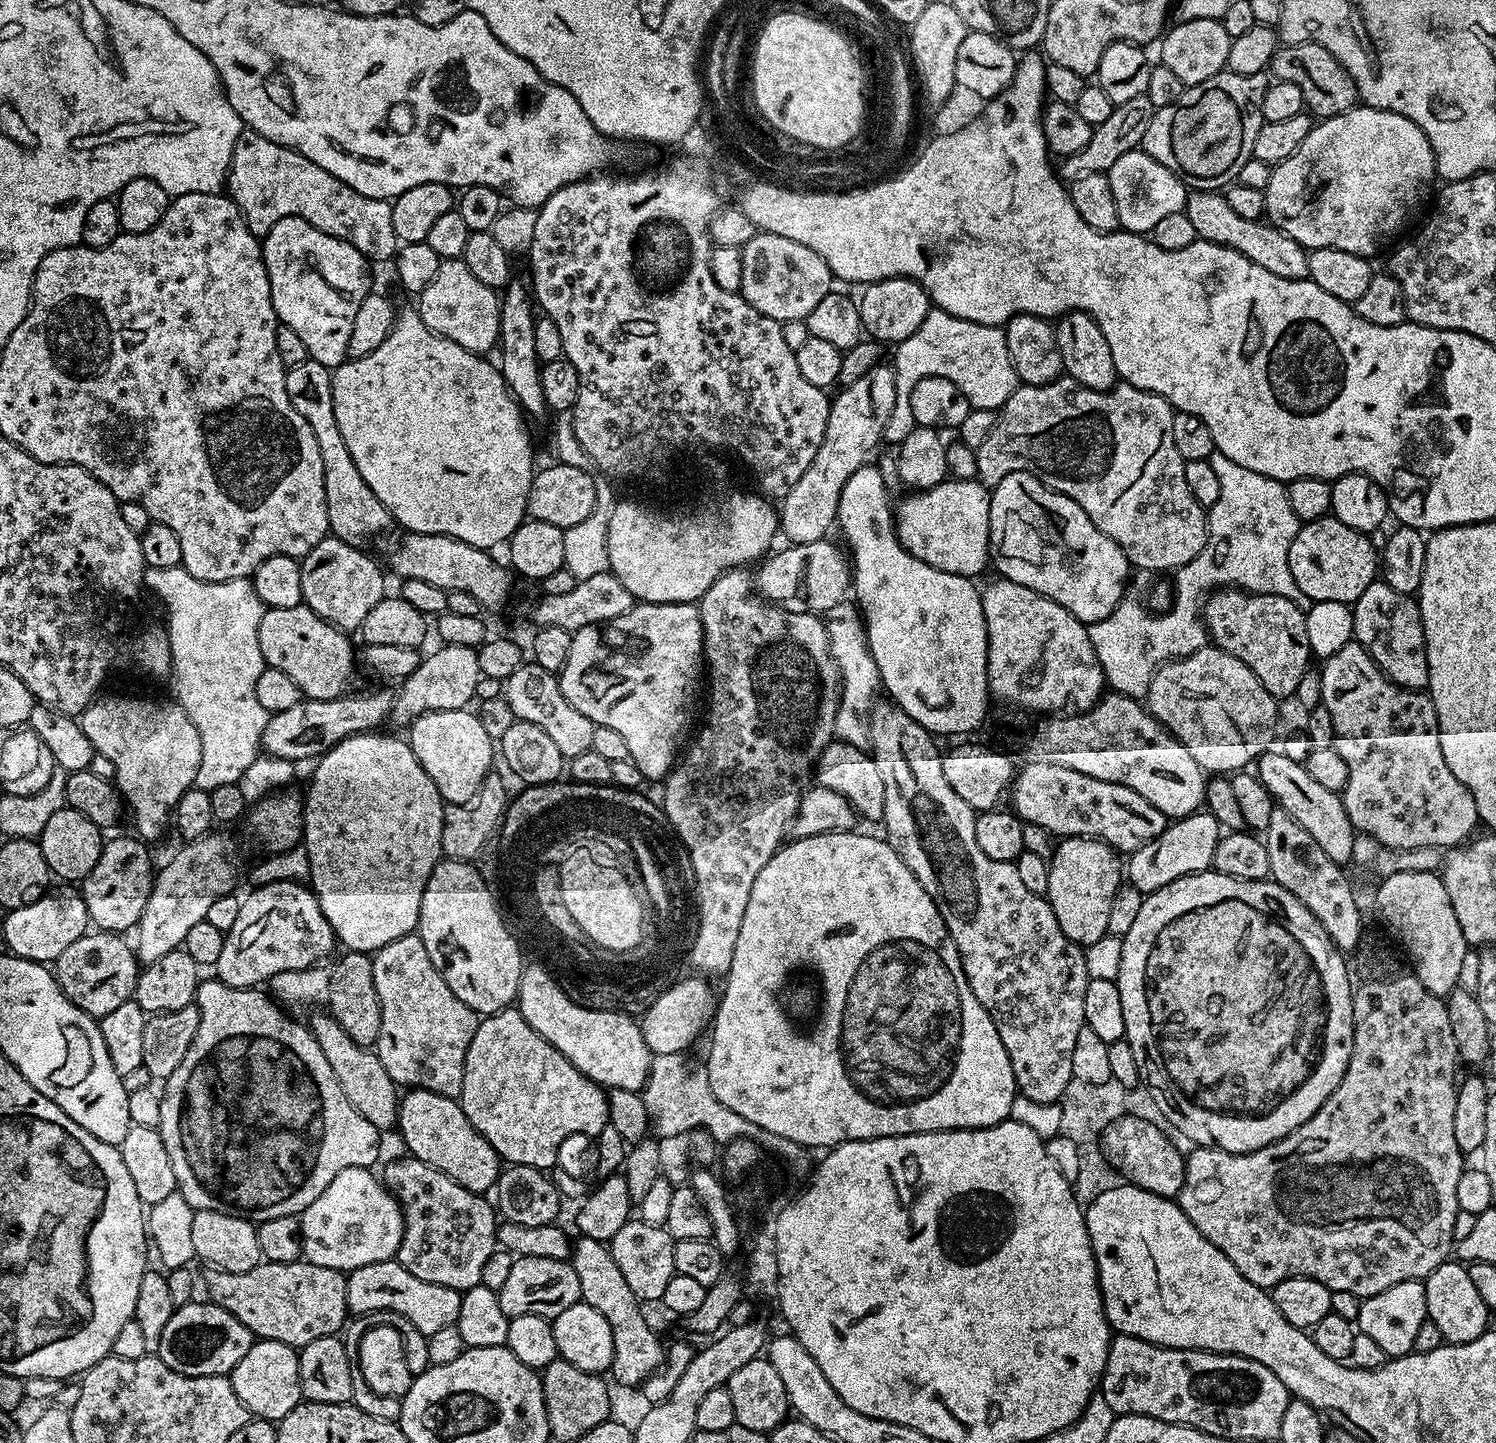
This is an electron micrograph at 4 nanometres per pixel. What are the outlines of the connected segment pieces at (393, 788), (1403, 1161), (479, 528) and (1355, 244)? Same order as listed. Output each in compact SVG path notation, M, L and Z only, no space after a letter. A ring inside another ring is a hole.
M379 731L363 732L357 736L348 736L329 748L323 756L315 761L316 769L312 772L312 781L308 784L308 796L303 797L304 802L304 838L302 847L310 858L310 887L312 893L318 898L318 906L322 906L322 914L326 914L326 922L334 930L337 941L349 952L366 952L374 954L382 946L394 942L403 936L411 936L417 931L420 922L420 907L422 894L434 866L440 863L442 853L442 818L446 802L440 797L440 792L434 782L422 770L418 758L414 758L412 748L407 739L396 736L379 736Z
M1397 974L1390 980L1369 980L1361 983L1352 993L1354 1010L1354 1042L1346 1074L1342 1082L1322 1102L1322 1106L1302 1126L1294 1129L1289 1136L1274 1142L1265 1148L1253 1152L1227 1152L1221 1148L1193 1147L1184 1161L1184 1181L1178 1197L1180 1208L1194 1222L1194 1226L1210 1243L1218 1246L1234 1266L1254 1286L1270 1290L1286 1278L1314 1278L1322 1282L1334 1293L1346 1290L1346 1294L1358 1297L1382 1294L1398 1282L1411 1280L1425 1281L1430 1273L1438 1270L1449 1259L1454 1248L1454 1218L1460 1211L1457 1199L1457 1185L1466 1169L1466 1156L1461 1152L1458 1141L1454 1138L1454 1106L1458 1087L1458 1057L1454 1046L1454 1033L1450 1030L1450 1014L1447 1003L1422 986L1419 978L1413 974Z
M401 311L396 318L396 324L390 330L386 342L374 350L374 354L366 354L362 358L347 359L339 368L332 372L332 393L334 394L334 418L340 420L342 438L346 438L350 458L356 460L358 474L364 476L364 481L371 484L374 494L388 507L395 523L405 524L408 532L422 534L453 535L457 540L473 544L476 548L495 549L495 544L503 545L514 534L514 530L526 519L528 510L528 491L534 475L532 468L532 436L528 433L529 421L520 410L519 404L512 397L512 391L504 381L499 367L492 364L483 355L462 350L458 342L450 342L450 338L442 338L426 322L422 322L419 311Z
M1357 106L1337 116L1321 119L1312 127L1310 134L1306 134L1306 142L1302 142L1302 146L1298 146L1296 153L1290 158L1286 158L1279 166L1273 167L1270 182L1263 188L1264 214L1267 223L1271 224L1273 228L1282 229L1290 238L1294 238L1309 250L1337 248L1338 250L1346 250L1350 254L1372 258L1375 257L1374 254L1379 250L1383 240L1394 239L1411 222L1412 215L1419 210L1420 203L1427 198L1428 191L1432 188L1432 180L1436 179L1436 159L1432 153L1430 142L1426 138L1426 134L1422 134L1422 130L1418 130L1418 126L1414 126L1414 122L1410 122L1410 118L1402 118L1402 114L1394 114L1386 110Z

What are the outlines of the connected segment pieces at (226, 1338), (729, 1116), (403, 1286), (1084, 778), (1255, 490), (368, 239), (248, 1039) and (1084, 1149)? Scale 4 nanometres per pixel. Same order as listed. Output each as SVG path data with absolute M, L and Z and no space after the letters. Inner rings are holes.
M193 1302L176 1309L170 1322L166 1322L166 1330L162 1330L162 1338L155 1355L160 1357L170 1370L183 1376L228 1376L246 1358L246 1350L254 1343L251 1330L242 1326L230 1310L222 1310L222 1306L211 1302Z
M660 1054L652 1058L651 1070L642 1095L653 1131L656 1130L659 1137L666 1139L676 1136L682 1138L690 1131L702 1128L710 1132L720 1146L726 1146L734 1140L753 1139L764 1148L768 1143L770 1132L754 1126L752 1122L747 1122L746 1118L735 1114L728 1107L723 1106L722 1102L718 1102L705 1079L694 1081L690 1094L682 1094L682 1061L683 1057L676 1054Z
M395 1258L374 1262L370 1266L355 1268L347 1273L346 1302L349 1313L364 1316L367 1312L393 1312L396 1318L411 1322L424 1336L442 1330L442 1326L456 1323L460 1309L461 1293L450 1286L434 1286L434 1282L422 1282L414 1278Z
M1032 760L1017 771L1010 789L1011 800L1011 811L1025 824L1044 827L1056 838L1099 838L1120 854L1136 852L1146 842L1158 838L1170 823L1162 810L1150 806L1142 794L1134 794L1126 786L1102 782L1090 778L1090 774L1078 774L1078 770L1041 760Z
M1218 451L1208 461L1214 466L1214 474L1218 474L1218 502L1206 512L1206 546L1202 546L1198 558L1175 569L1171 608L1153 614L1138 601L1125 598L1109 616L1087 625L1090 646L1098 654L1105 685L1132 700L1143 701L1147 697L1152 675L1161 664L1181 660L1209 643L1202 613L1204 602L1213 590L1231 586L1246 592L1285 596L1294 606L1305 610L1314 603L1298 590L1294 574L1290 574L1290 546L1302 521L1290 506L1287 487L1274 478L1246 470L1246 466L1238 466L1238 462L1230 462L1230 458Z
M251 130L241 131L236 143L228 167L226 195L242 210L246 226L257 238L267 236L274 222L297 216L342 242L350 242L369 262L391 261L398 251L392 205L387 199L358 194L296 149L270 142Z
M215 978L201 979L194 1001L200 1010L198 1034L194 1034L194 1042L190 1042L190 1050L186 1050L186 1058L182 1058L178 1070L174 1070L163 1085L162 1122L159 1127L162 1142L166 1142L166 1154L170 1154L170 1166L174 1166L176 1187L186 1202L195 1210L229 1212L253 1222L299 1216L306 1206L310 1206L310 1202L314 1202L314 1198L318 1198L318 1194L322 1194L322 1190L326 1190L326 1186L330 1186L330 1182L334 1182L338 1174L342 1174L342 1170L372 1168L380 1156L382 1136L381 1129L370 1126L370 1122L366 1122L366 1118L362 1118L362 1114L350 1106L346 1094L342 1094L342 1086L338 1086L338 1078L334 1078L330 1062L326 1062L326 1056L318 1051L311 1031L305 1025L303 1028L300 1024L294 1024L279 1003L268 1004L269 997L264 997L262 993L251 988L231 988Z
M1072 1079L1067 1084L1066 1090L1060 1099L1060 1105L1063 1110L1061 1133L1079 1144L1078 1176L1072 1185L1076 1201L1081 1206L1092 1204L1099 1195L1106 1194L1109 1190L1118 1189L1119 1186L1126 1183L1124 1176L1110 1166L1108 1160L1104 1157L1103 1151L1097 1145L1085 1146L1085 1144L1090 1142L1095 1143L1107 1124L1107 1117L1102 1117L1102 1112L1099 1109L1100 1098L1104 1091L1106 1090L1103 1085L1093 1085Z

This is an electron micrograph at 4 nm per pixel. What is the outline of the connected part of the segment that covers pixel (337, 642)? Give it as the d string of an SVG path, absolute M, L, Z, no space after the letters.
M303 604L293 608L269 608L262 614L262 622L258 622L258 650L262 650L265 665L274 670L283 670L309 700L333 700L353 691L358 652L352 649L348 640L351 640L349 633L343 628L335 628L330 622L318 618L314 610L305 608Z

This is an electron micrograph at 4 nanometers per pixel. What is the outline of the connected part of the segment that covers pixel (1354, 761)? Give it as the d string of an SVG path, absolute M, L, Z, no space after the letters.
M1355 642L1342 646L1342 650L1323 661L1319 674L1322 702L1326 710L1330 710L1330 718L1334 718L1334 747L1338 754L1342 754L1350 770L1342 799L1357 833L1387 848L1451 850L1463 845L1477 831L1475 828L1478 828L1480 815L1470 790L1462 786L1462 782L1454 778L1454 770L1446 766L1438 730L1438 714L1427 691L1398 687L1373 662L1366 649Z

